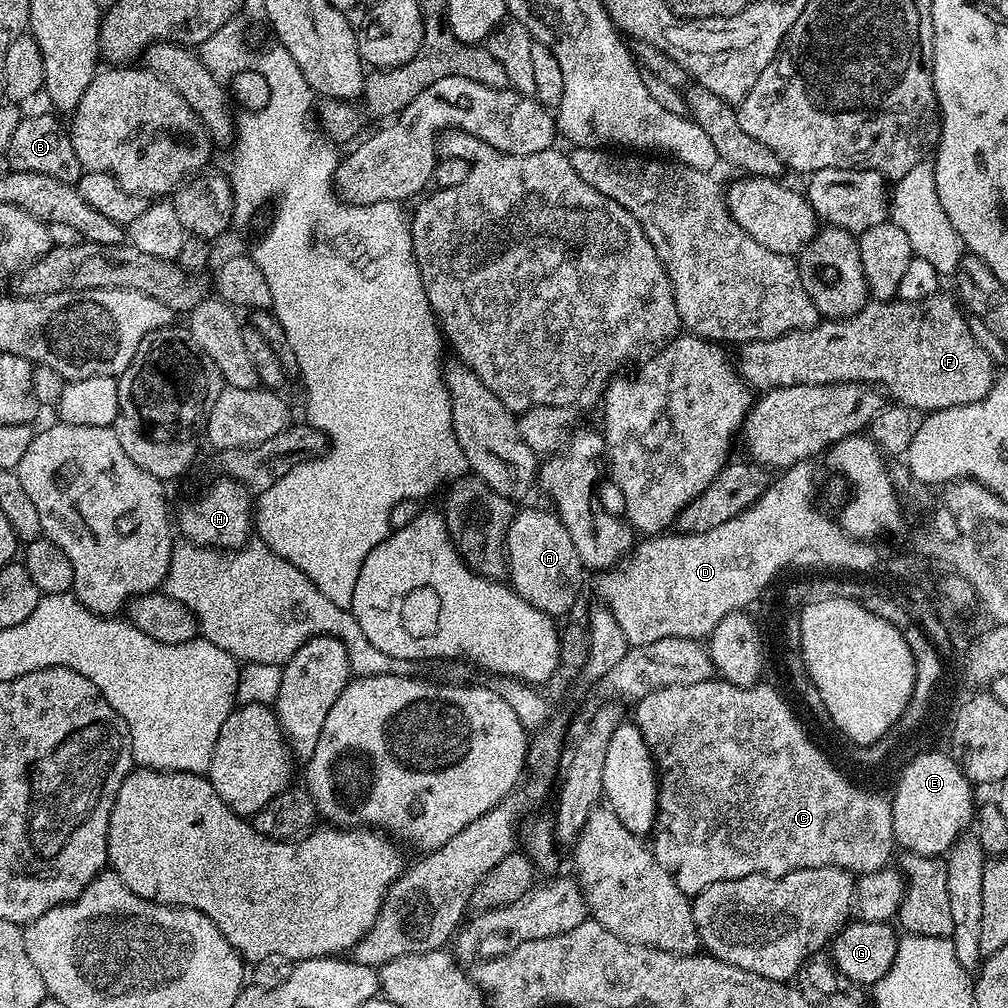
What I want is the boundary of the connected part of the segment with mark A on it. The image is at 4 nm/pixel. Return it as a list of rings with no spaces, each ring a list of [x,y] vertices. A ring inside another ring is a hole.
[[[524,508],[521,512],[519,509],[513,515],[504,547],[508,553],[506,576],[512,591],[530,602],[530,606],[550,617],[561,618],[575,606],[586,569],[578,558],[578,550],[574,550],[570,530],[566,530],[555,511],[545,508]]]

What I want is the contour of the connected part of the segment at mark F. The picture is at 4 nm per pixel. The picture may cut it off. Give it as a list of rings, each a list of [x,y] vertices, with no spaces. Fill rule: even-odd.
[[[944,295],[922,298],[922,302],[906,302],[899,298],[869,302],[861,312],[845,320],[824,318],[813,328],[803,328],[797,332],[787,332],[778,338],[739,345],[737,352],[740,353],[734,356],[734,367],[745,384],[753,390],[786,386],[866,384],[885,393],[888,391],[895,403],[914,406],[925,414],[946,410],[950,406],[978,402],[986,398],[986,394],[990,394],[998,368],[970,334],[965,309],[951,295]]]

